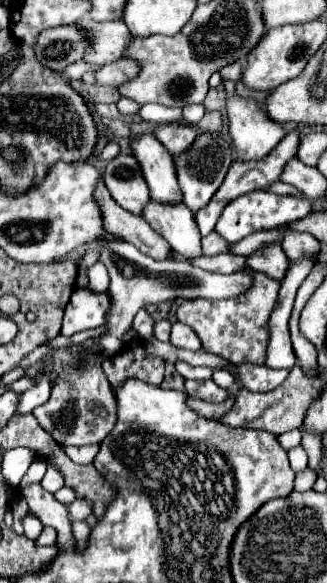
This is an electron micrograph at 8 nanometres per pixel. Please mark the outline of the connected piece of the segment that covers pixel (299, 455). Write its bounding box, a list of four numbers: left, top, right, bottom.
[288,446,308,472]

